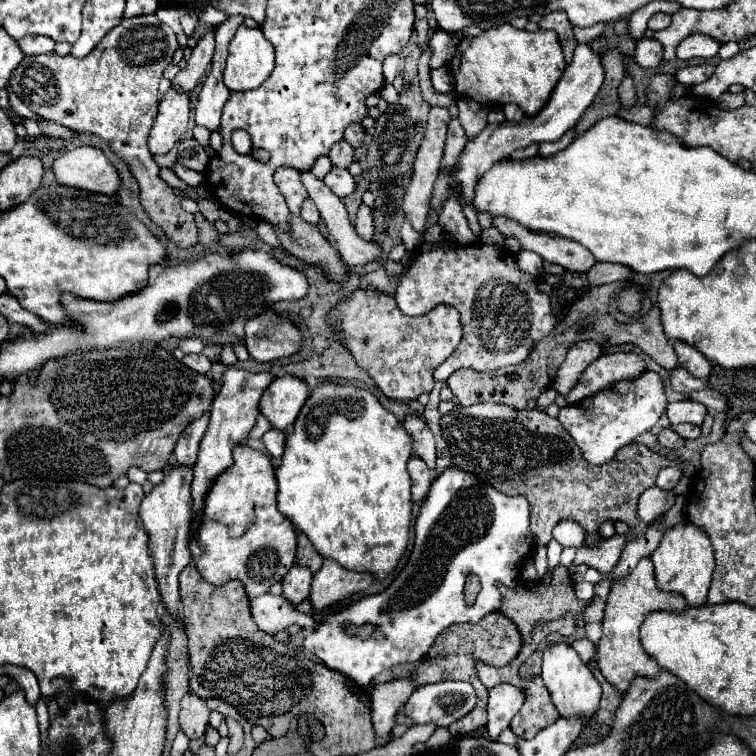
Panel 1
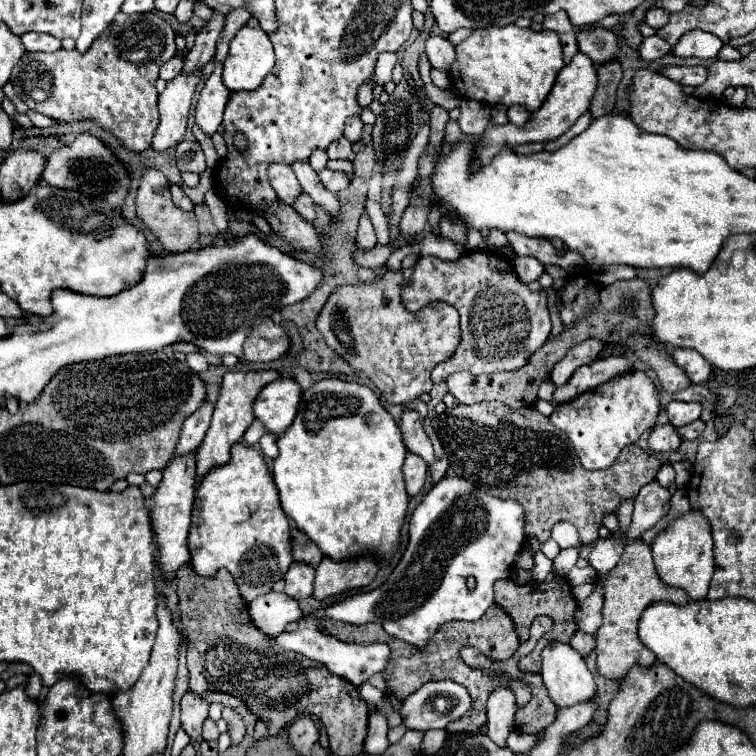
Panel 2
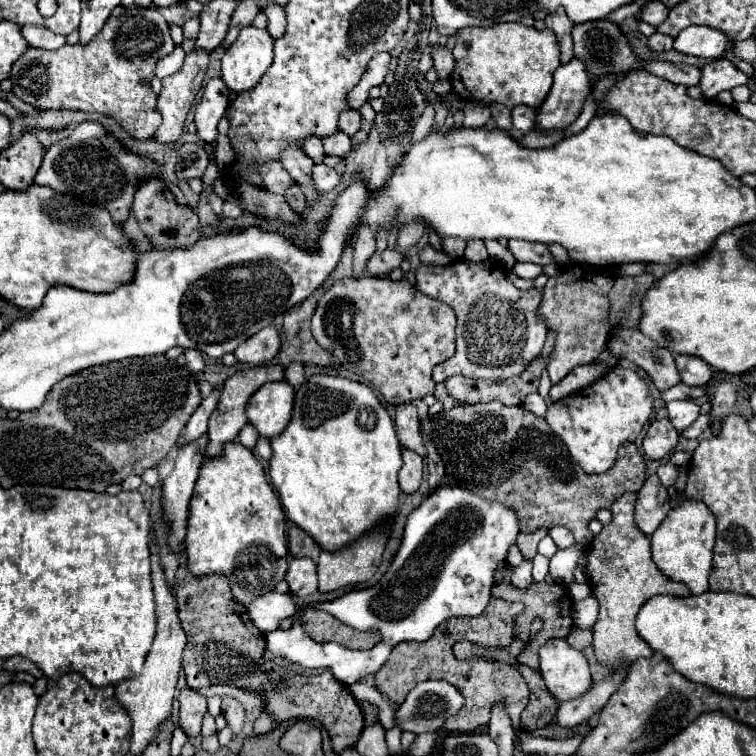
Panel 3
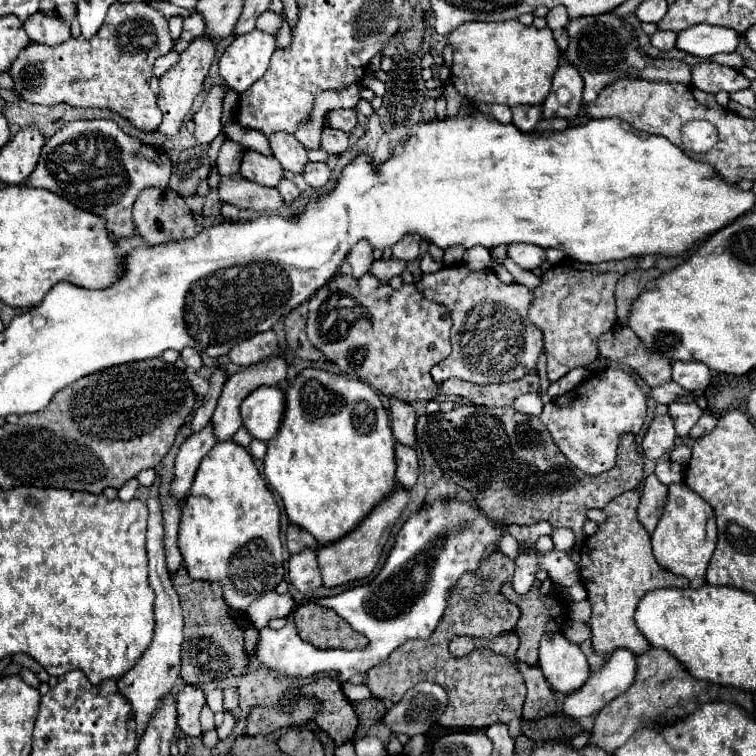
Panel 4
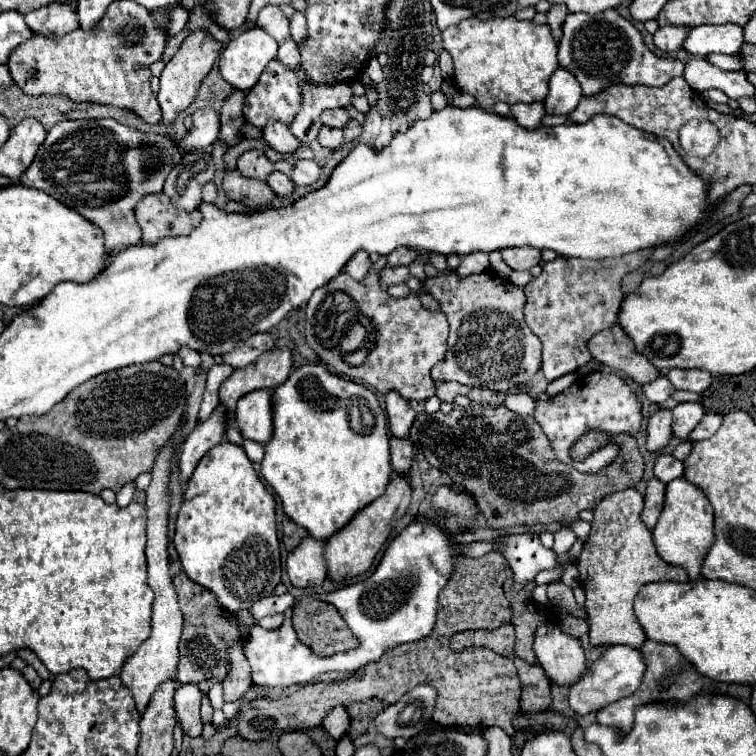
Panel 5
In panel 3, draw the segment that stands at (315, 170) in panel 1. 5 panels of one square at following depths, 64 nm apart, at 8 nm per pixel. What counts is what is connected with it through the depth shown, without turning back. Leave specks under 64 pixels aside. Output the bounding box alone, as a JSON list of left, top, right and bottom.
[302,136,324,162]

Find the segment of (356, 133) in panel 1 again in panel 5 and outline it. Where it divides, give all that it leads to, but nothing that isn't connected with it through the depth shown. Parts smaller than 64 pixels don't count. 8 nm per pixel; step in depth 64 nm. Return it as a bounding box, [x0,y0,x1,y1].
[322,108,350,128]

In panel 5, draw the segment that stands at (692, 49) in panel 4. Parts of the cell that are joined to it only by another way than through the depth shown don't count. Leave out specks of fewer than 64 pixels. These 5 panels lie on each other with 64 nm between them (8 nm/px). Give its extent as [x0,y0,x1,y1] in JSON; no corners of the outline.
[684,24,744,58]

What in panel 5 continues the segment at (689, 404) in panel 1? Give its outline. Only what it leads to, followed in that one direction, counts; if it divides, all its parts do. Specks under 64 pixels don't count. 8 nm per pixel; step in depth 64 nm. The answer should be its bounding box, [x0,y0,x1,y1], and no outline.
[672,402,704,440]

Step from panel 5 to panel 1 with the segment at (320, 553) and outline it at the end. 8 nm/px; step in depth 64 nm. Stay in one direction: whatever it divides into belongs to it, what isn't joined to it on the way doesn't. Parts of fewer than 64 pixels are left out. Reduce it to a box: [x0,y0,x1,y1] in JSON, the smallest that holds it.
[282,564,312,604]

